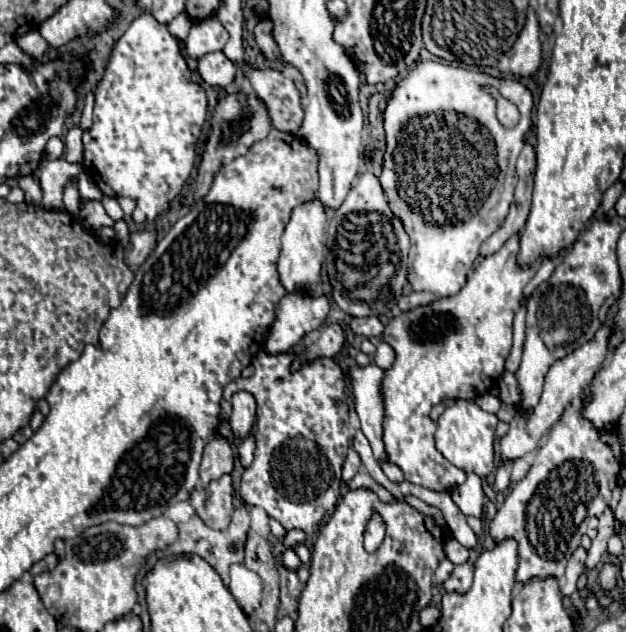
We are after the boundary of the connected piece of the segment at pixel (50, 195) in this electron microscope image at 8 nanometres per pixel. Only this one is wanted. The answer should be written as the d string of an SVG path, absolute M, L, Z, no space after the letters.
M65 158L59 160L41 160L41 166L33 172L33 176L39 180L39 186L43 190L43 202L41 206L47 210L61 210L63 208L63 188L69 178L79 176L81 166L69 164Z

